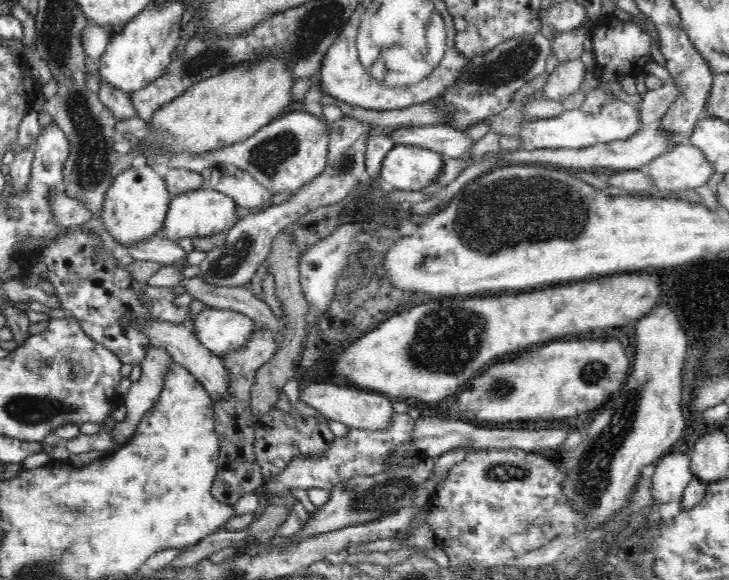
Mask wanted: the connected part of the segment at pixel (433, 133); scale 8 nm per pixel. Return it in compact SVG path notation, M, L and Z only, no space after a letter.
M449 125L398 126L392 128L389 138L396 146L412 144L438 154L458 158L472 149L472 140L466 131L458 131Z

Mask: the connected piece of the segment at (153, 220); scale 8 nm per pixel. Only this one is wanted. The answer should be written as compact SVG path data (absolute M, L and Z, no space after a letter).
M135 163L118 174L106 192L101 214L105 230L123 246L130 246L155 236L164 226L171 197L162 170L150 164Z

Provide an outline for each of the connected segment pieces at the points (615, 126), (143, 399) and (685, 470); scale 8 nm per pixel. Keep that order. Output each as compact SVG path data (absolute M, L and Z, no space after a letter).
M594 88L587 93L582 106L574 111L564 111L554 118L538 118L525 122L522 116L520 123L520 149L583 149L596 144L628 141L638 130L648 127L640 121L640 111L636 107L618 99L609 89Z
M150 346L141 363L141 378L132 383L132 388L120 399L128 412L123 422L113 424L111 435L114 446L125 444L137 431L137 426L146 416L146 412L156 406L160 391L164 389L164 374L172 363L172 357L166 350Z
M670 452L652 467L653 502L681 502L682 495L693 478L691 456L683 452Z

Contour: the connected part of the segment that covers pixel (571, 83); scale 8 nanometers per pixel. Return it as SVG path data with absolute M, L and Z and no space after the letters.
M577 58L571 61L566 61L560 63L556 68L551 68L550 73L547 78L547 82L543 87L543 96L548 97L552 100L562 100L564 97L567 97L569 94L576 92L580 88L580 84L584 82L584 75L587 70L582 62L581 58Z

